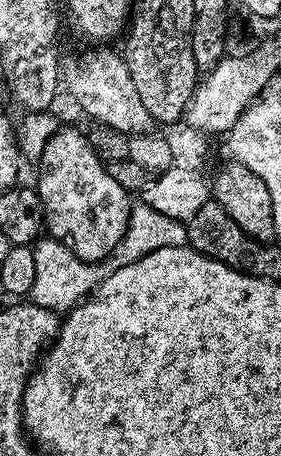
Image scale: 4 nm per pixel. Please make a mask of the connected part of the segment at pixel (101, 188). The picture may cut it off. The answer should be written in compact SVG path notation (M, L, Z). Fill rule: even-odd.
M78 129L55 130L47 139L37 168L36 188L42 200L45 232L67 245L82 261L105 262L126 233L131 194L108 175L103 158L98 158L89 139Z

